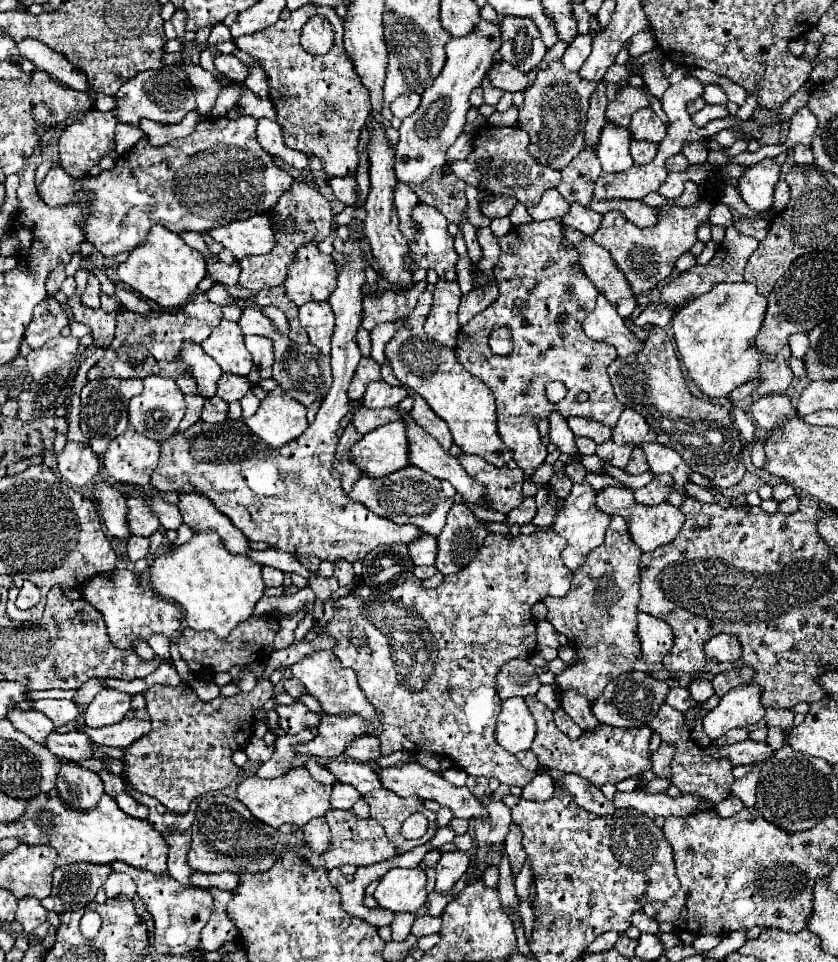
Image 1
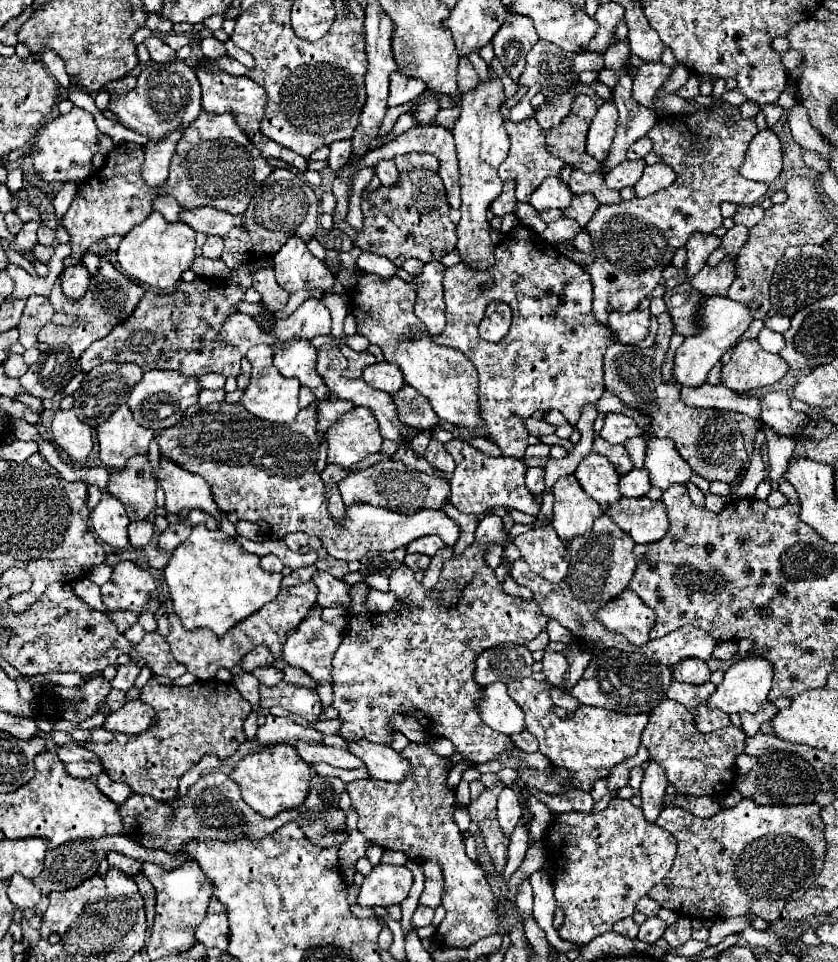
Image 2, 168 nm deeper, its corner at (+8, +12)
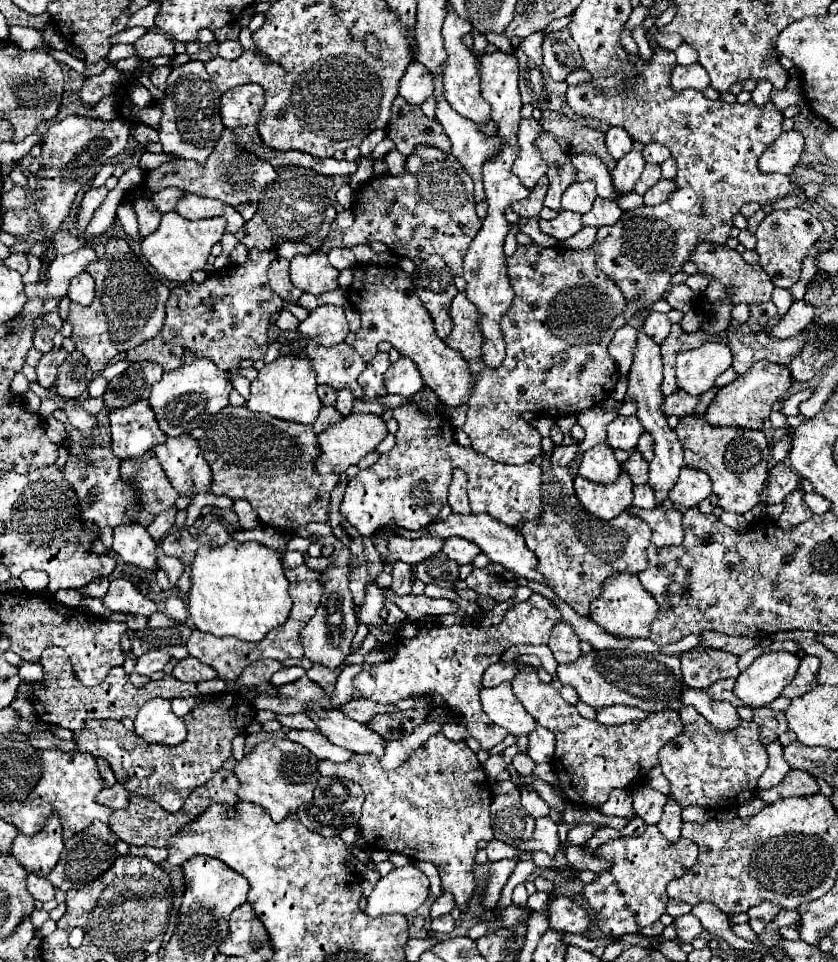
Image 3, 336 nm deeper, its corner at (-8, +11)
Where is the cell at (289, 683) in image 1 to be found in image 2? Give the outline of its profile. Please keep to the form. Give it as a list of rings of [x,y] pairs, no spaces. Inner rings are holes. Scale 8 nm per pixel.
[[[290,665],[284,667],[284,681],[294,683],[294,685],[304,685],[310,689],[316,687],[316,681],[308,673],[304,673],[300,667],[290,667]]]

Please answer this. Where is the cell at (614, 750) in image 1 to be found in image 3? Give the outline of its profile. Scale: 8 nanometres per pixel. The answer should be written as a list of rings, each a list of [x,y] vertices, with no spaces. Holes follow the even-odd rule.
[[[522,668],[512,680],[516,698],[532,714],[532,718],[554,732],[556,752],[552,758],[554,772],[562,784],[570,802],[584,802],[592,808],[604,804],[614,788],[630,788],[632,782],[640,782],[644,774],[658,764],[658,750],[682,732],[678,716],[670,716],[670,710],[650,714],[644,720],[626,722],[622,726],[606,726],[598,720],[586,720],[578,710],[568,704],[558,690],[538,680],[532,668]]]

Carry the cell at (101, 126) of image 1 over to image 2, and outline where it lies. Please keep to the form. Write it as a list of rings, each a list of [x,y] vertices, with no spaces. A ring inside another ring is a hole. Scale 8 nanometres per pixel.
[[[74,107],[70,113],[58,115],[50,123],[42,125],[36,147],[38,149],[32,151],[34,173],[46,183],[54,183],[54,181],[86,181],[88,175],[92,175],[94,153],[108,155],[114,149],[114,143],[108,135],[98,131],[92,113]]]

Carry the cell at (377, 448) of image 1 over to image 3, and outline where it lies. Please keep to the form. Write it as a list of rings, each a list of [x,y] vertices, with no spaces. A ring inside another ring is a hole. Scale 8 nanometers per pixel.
[[[350,414],[350,416],[342,418],[340,422],[326,428],[318,438],[318,444],[320,444],[320,460],[316,462],[318,474],[328,474],[328,472],[342,474],[342,472],[346,472],[348,466],[358,464],[366,454],[374,452],[376,446],[386,436],[388,436],[386,422],[378,414]]]

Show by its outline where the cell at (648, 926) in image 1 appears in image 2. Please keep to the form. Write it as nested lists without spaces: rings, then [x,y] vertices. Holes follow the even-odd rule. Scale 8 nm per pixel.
[[[642,897],[642,899],[640,899],[640,903],[636,905],[636,911],[644,913],[646,917],[654,917],[654,915],[658,915],[660,905],[658,905],[654,899],[650,899],[650,897]]]

